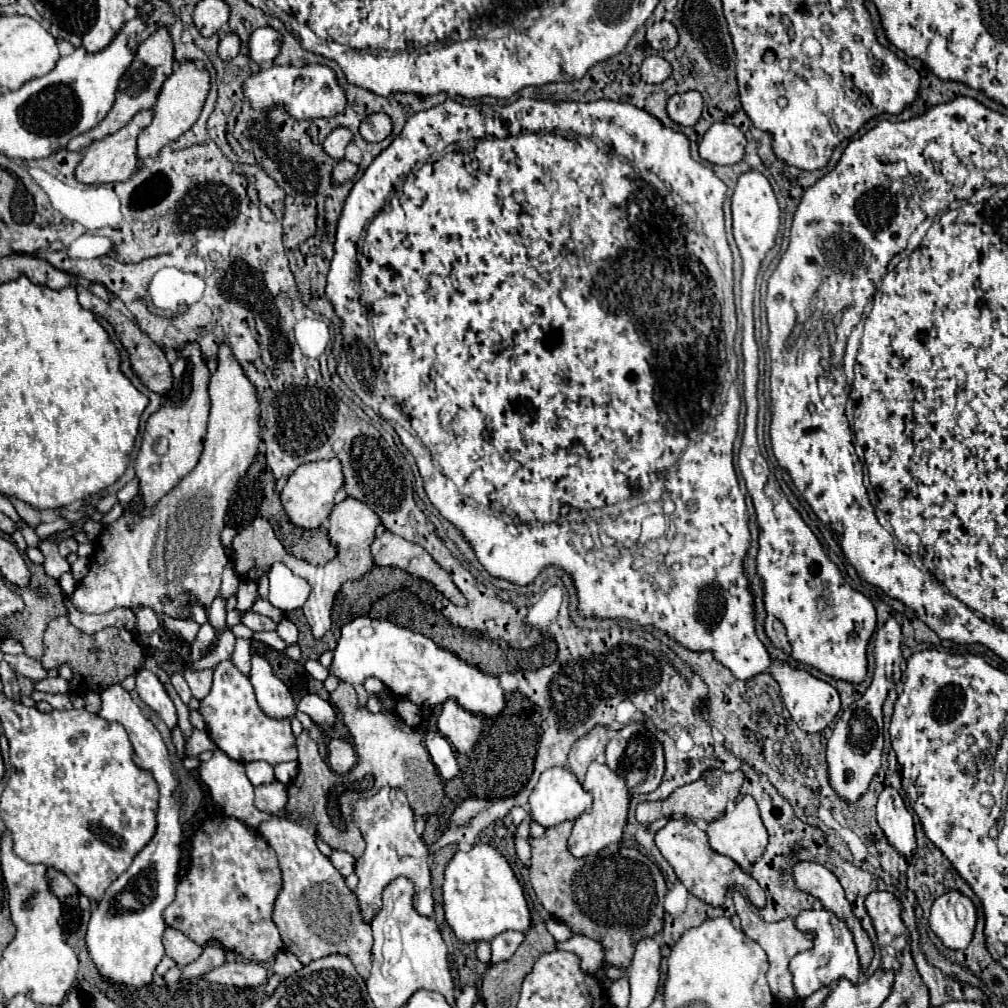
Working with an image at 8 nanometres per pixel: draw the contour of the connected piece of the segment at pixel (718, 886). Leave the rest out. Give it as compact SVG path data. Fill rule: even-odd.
M669 820L667 826L657 832L655 844L661 850L661 854L665 856L665 860L671 864L671 868L675 870L675 874L683 882L683 886L693 896L703 900L705 904L721 906L725 902L725 892L735 886L735 888L739 888L739 890L743 890L747 894L747 898L751 900L751 904L755 908L765 906L763 888L757 886L757 882L749 874L745 874L731 858L725 858L721 854L713 854L713 850L709 850L709 842L705 838L705 832L699 830L695 822Z

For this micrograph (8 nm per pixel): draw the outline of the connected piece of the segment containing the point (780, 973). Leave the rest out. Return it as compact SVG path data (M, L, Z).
M735 890L733 892L733 902L735 902L735 910L737 910L737 916L741 918L741 928L743 932L753 940L757 942L765 952L767 952L767 960L769 960L769 972L767 972L767 980L769 980L769 986L771 986L771 992L773 996L779 1000L779 1002L793 1002L795 1000L795 988L793 988L793 982L791 982L791 972L789 972L789 960L803 952L803 950L811 950L813 948L813 934L801 934L793 920L787 918L787 920L781 920L781 922L765 922L761 920L759 916L753 914L753 910L747 906L747 900L745 896Z

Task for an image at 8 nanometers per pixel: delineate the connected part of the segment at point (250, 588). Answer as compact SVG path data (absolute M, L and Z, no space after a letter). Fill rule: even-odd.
M241 580L239 590L237 590L237 606L235 606L235 608L237 608L241 614L245 614L247 610L253 608L257 596L259 596L259 594L257 594L257 584L255 584L255 582L245 582L245 580Z

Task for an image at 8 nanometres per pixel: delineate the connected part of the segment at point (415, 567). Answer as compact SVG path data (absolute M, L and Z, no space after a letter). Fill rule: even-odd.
M379 528L371 544L371 556L375 566L401 568L415 578L431 582L449 602L465 606L465 598L457 586L453 586L449 574L445 574L445 570L441 570L441 566L437 566L437 562L433 562L425 550L421 550L421 546Z

